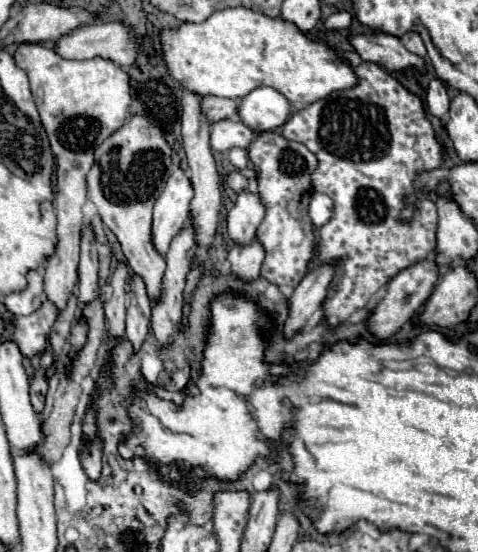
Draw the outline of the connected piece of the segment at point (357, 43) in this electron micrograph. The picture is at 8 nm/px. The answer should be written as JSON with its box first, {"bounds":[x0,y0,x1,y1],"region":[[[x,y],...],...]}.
{"bounds":[348,32,426,70],"region":[[[368,32],[368,34],[356,34],[350,36],[348,42],[352,44],[352,48],[358,52],[358,56],[362,60],[380,64],[388,70],[404,70],[404,68],[418,68],[424,70],[426,64],[420,56],[408,52],[400,38],[392,36],[392,34],[384,34],[384,32]]]}

